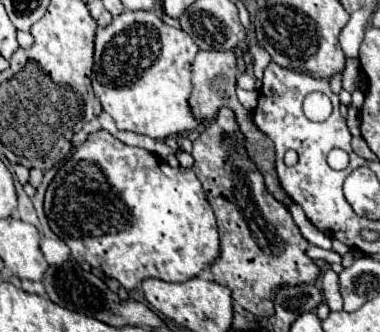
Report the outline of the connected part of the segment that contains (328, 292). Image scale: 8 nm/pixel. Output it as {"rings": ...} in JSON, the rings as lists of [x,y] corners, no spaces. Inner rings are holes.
{"rings":[[[325,271],[323,275],[323,295],[331,311],[341,311],[343,309],[343,299],[339,293],[339,275],[335,271]]]}

